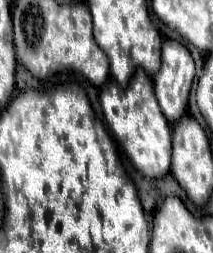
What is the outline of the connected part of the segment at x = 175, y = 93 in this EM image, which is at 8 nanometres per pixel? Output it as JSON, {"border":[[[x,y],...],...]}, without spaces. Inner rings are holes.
{"border":[[[177,41],[163,43],[163,63],[155,75],[155,97],[169,123],[179,121],[187,111],[189,91],[195,77],[195,61],[187,47]]]}

